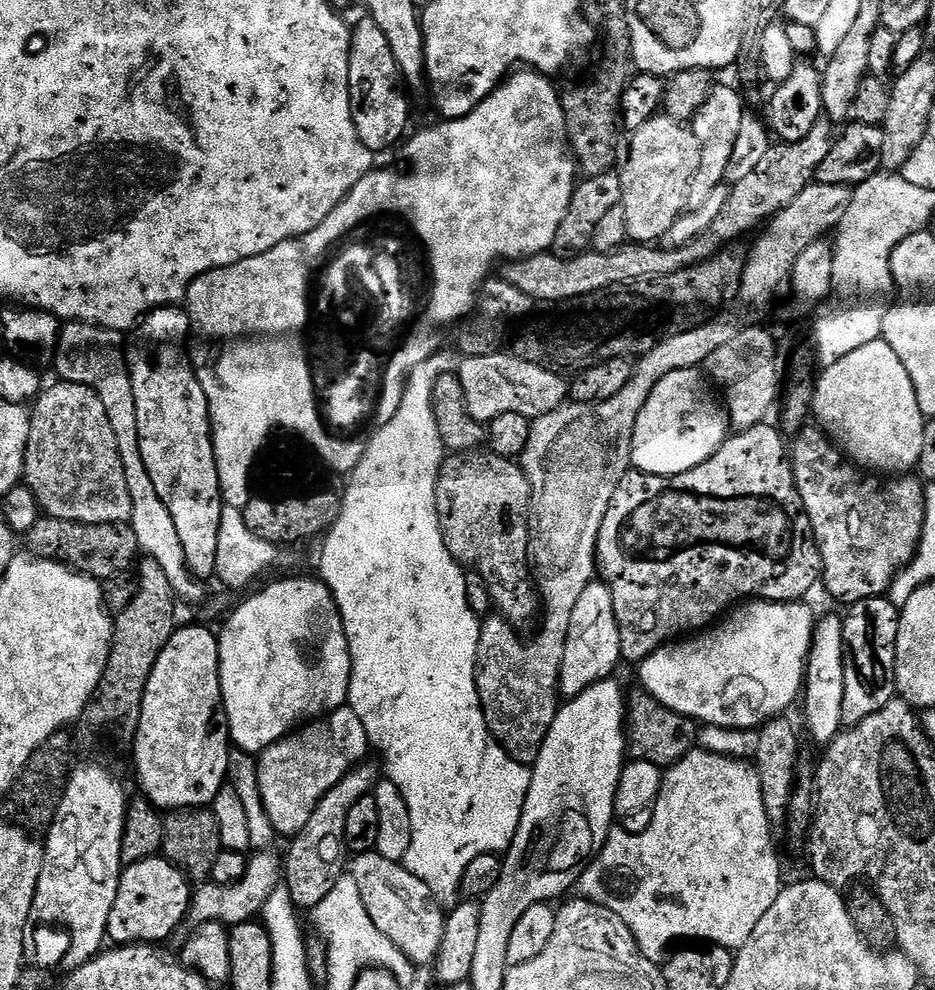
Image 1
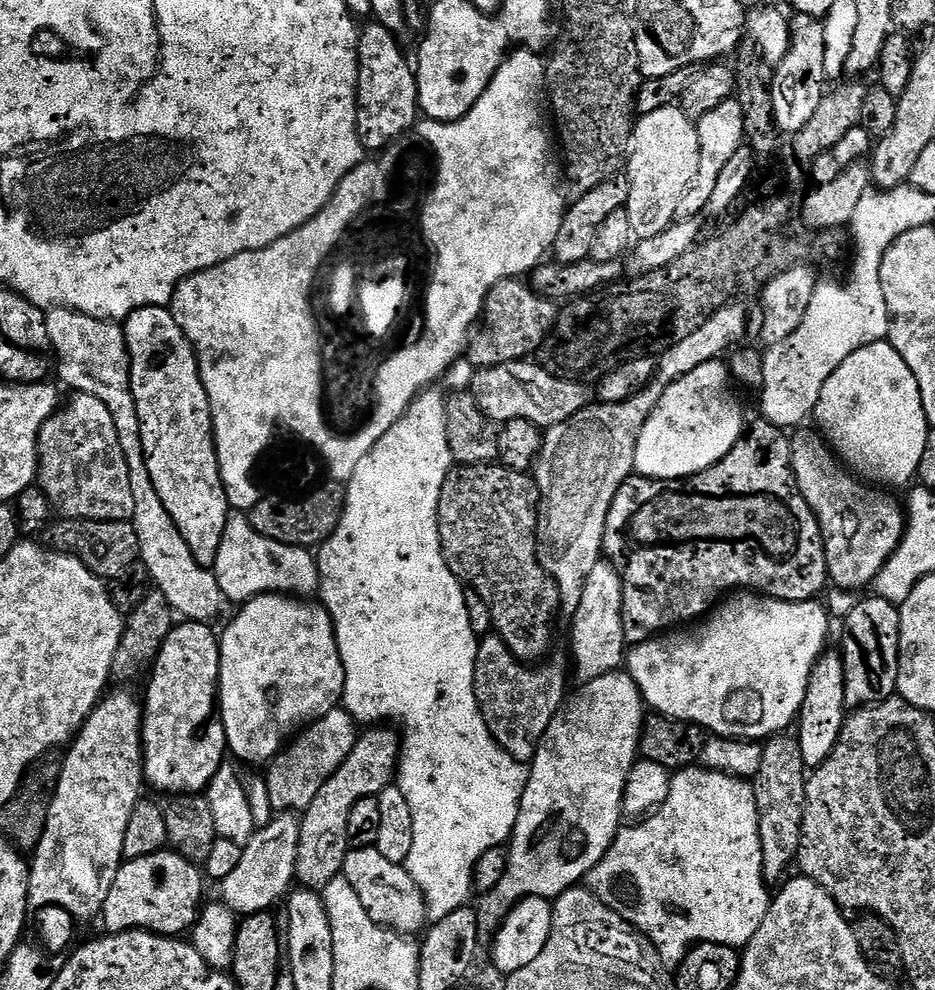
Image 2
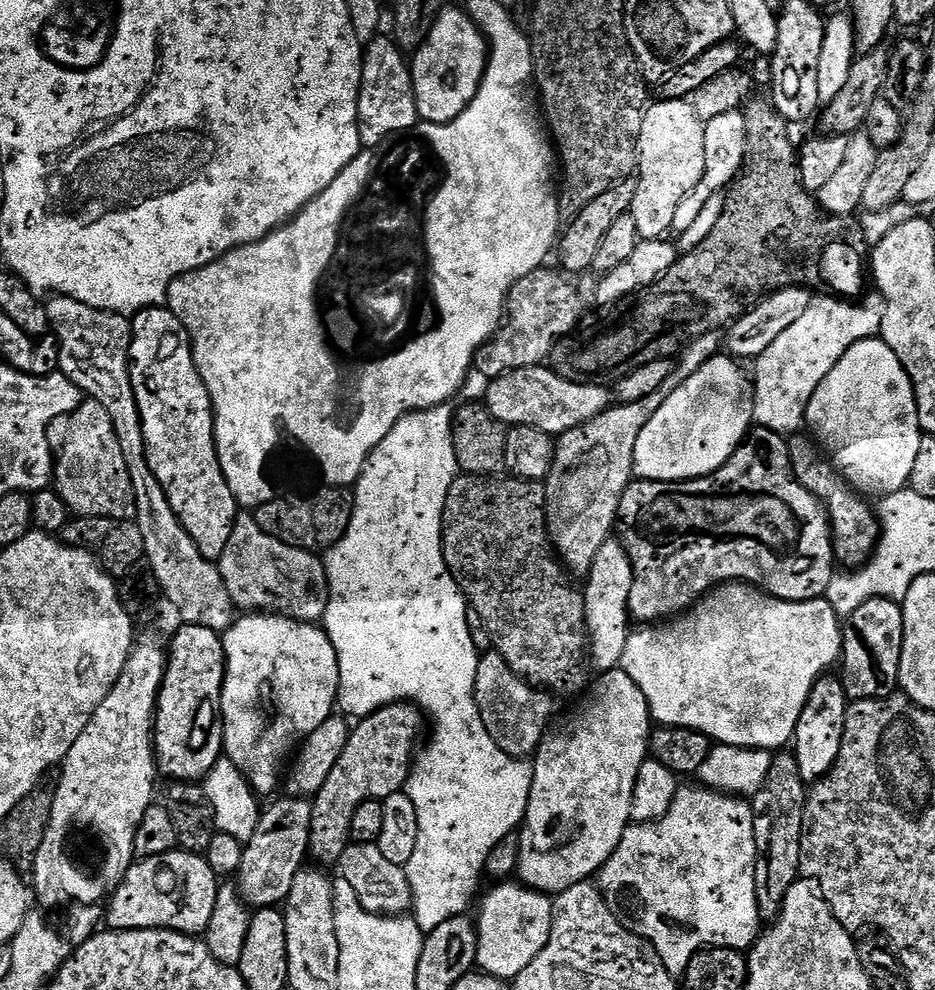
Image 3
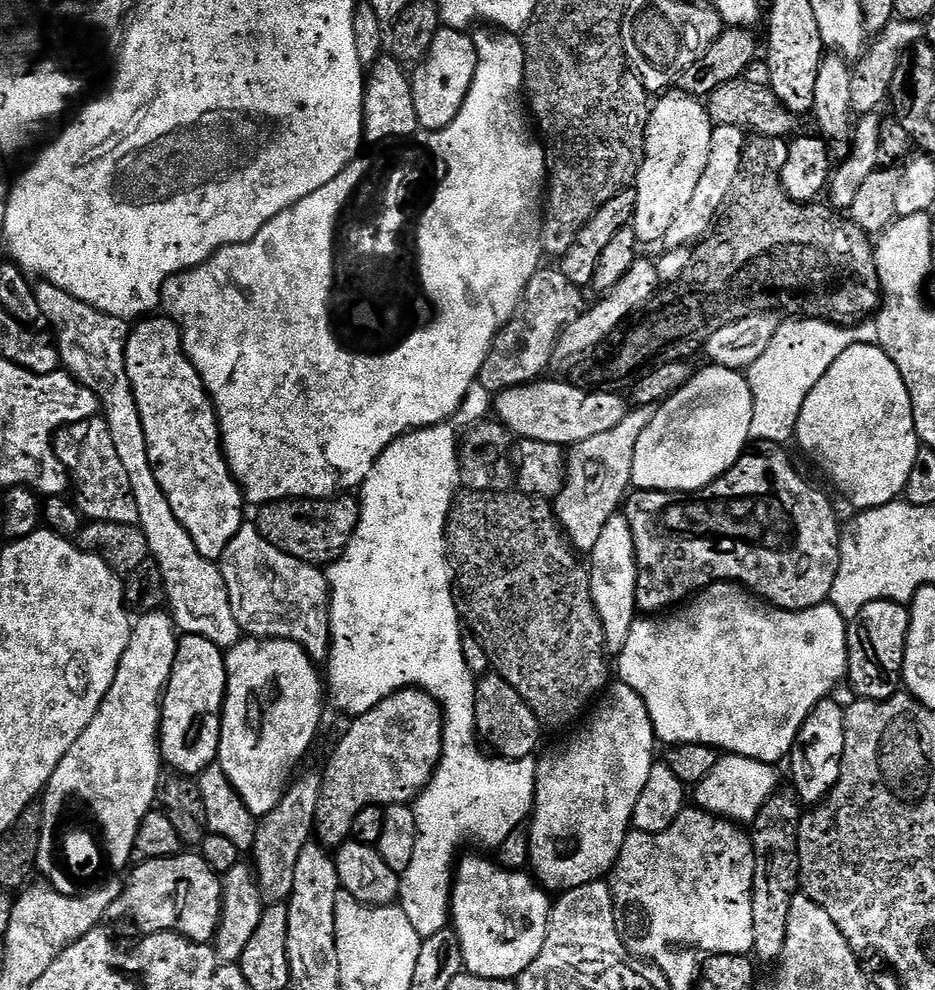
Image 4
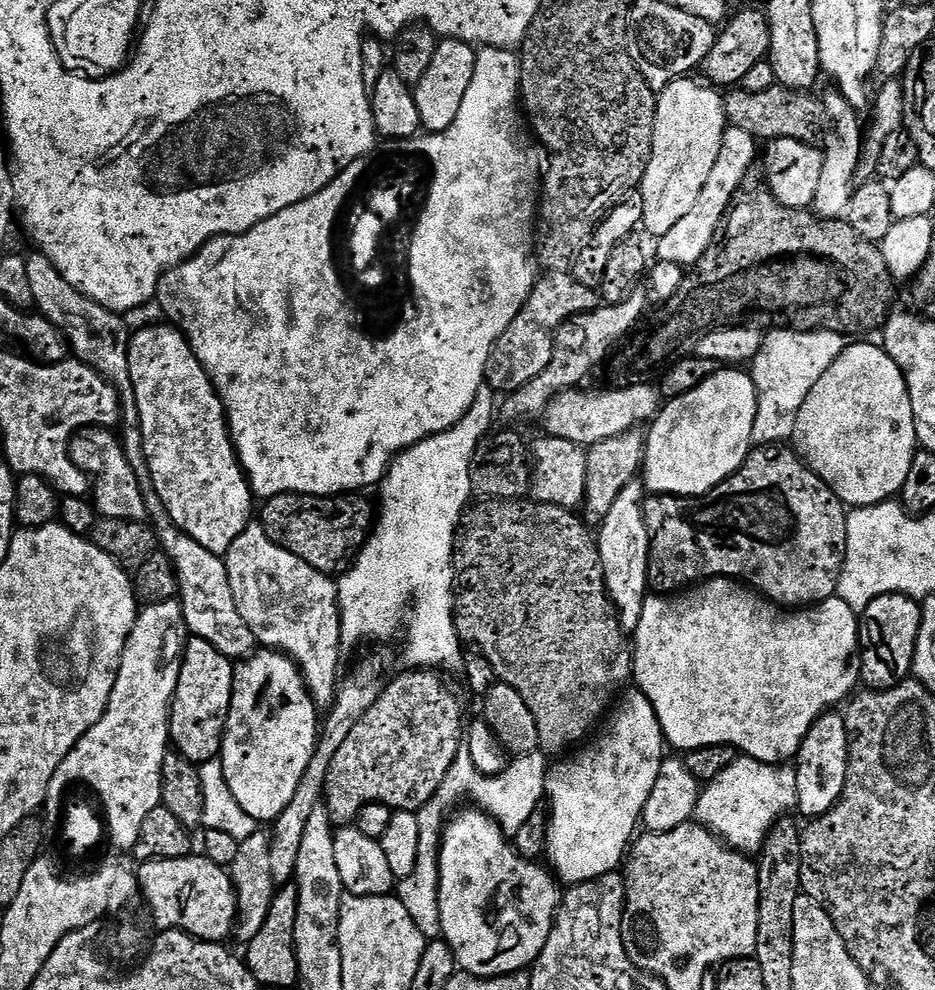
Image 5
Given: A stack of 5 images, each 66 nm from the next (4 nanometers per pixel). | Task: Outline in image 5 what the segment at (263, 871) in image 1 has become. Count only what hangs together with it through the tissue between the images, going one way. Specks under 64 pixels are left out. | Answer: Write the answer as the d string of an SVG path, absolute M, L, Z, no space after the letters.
M366 658L360 661L348 678L346 680L344 678L339 685L335 703L325 715L327 716L325 724L323 721L321 725L314 757L310 758L306 773L298 784L297 793L294 794L294 800L286 806L279 818L272 824L274 830L271 830L269 837L269 860L271 874L278 886L289 884L294 880L302 834L306 822L310 818L310 813L323 797L325 780L328 777L329 768L333 764L334 755L338 754L338 750L342 748L344 742L351 740L351 736L359 727L361 720L365 719L374 702L380 696L382 691L381 676L381 664L374 658Z

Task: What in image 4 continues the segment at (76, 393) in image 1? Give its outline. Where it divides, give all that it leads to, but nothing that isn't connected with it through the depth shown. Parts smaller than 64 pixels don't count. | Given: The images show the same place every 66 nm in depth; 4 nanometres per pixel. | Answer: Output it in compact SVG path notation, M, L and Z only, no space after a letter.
M97 414L88 420L65 424L54 437L56 453L62 466L68 471L71 487L76 488L74 503L85 521L105 520L139 525L138 502L134 502L134 490L126 475L126 466L118 458L114 437L103 415Z

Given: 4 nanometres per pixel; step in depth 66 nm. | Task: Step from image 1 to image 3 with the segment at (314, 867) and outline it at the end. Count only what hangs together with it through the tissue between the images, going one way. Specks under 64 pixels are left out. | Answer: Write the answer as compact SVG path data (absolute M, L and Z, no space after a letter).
M391 704L380 708L372 716L361 719L349 731L342 758L334 762L330 778L322 782L322 790L318 790L311 801L308 851L311 859L317 860L317 865L339 865L344 849L350 843L351 820L363 803L367 800L379 801L381 797L401 791L407 785L418 752L416 731L420 728L420 720L422 721L422 712L415 704Z

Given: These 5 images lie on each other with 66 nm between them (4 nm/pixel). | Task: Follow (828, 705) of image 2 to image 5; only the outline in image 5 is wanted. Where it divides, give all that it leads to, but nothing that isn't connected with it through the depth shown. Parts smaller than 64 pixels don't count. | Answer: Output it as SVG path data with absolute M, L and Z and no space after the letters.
M827 711L820 715L811 725L801 742L801 746L794 757L796 770L797 811L801 811L807 818L815 818L826 813L840 800L844 792L845 780L848 777L848 731L845 730L844 716L835 711Z

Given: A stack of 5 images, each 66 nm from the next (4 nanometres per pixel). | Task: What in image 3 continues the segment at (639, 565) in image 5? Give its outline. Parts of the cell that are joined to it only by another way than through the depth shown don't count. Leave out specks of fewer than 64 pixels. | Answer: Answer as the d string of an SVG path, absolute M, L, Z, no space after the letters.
M609 538L600 547L594 562L591 563L586 583L588 585L583 585L582 591L586 626L588 627L588 656L591 667L597 673L608 672L611 668L620 667L620 659L630 635L628 599L632 585L632 563L628 561L624 547L617 539Z

